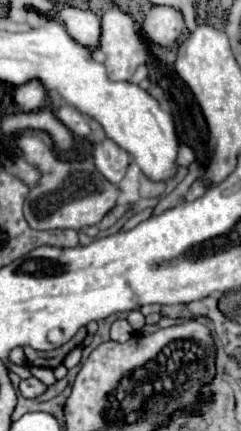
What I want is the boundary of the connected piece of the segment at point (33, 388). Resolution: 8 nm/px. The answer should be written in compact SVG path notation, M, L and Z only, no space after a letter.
M26 378L26 380L20 382L20 392L22 392L22 396L26 396L26 398L36 398L36 396L40 396L44 390L46 390L46 386L44 386L40 380L36 380L36 378Z

